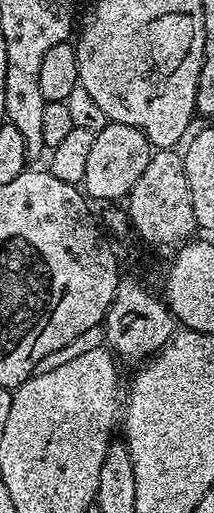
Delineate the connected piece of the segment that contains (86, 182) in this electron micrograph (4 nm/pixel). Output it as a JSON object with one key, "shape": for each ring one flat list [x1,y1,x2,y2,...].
{"shape":[[108,122,100,132,93,135,93,146,89,150,89,158,85,162,82,191,92,201,122,201,133,190,137,178,141,178,145,166,149,166,152,151,147,136,141,130,137,130,137,126,125,126,124,124]]}

